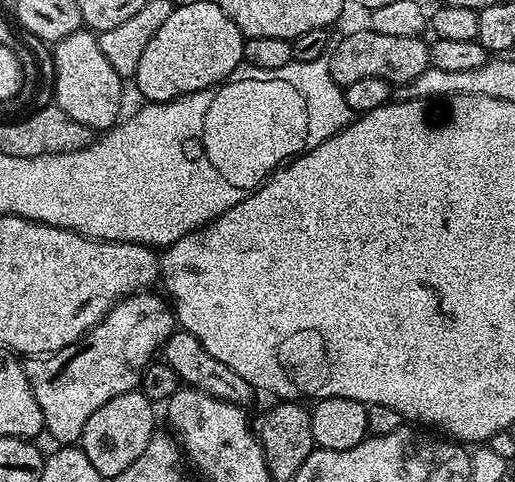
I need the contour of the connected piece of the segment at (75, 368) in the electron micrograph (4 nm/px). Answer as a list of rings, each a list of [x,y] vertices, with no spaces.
[[[147,290],[135,292],[133,296],[124,296],[114,309],[90,329],[75,344],[64,346],[58,352],[51,352],[45,358],[34,358],[25,365],[26,377],[32,386],[32,394],[36,394],[36,402],[40,402],[40,414],[45,431],[62,446],[74,446],[81,441],[84,422],[104,406],[112,398],[125,392],[135,391],[141,385],[142,371],[159,355],[167,338],[176,331],[176,317],[171,305],[157,296],[157,291]]]

